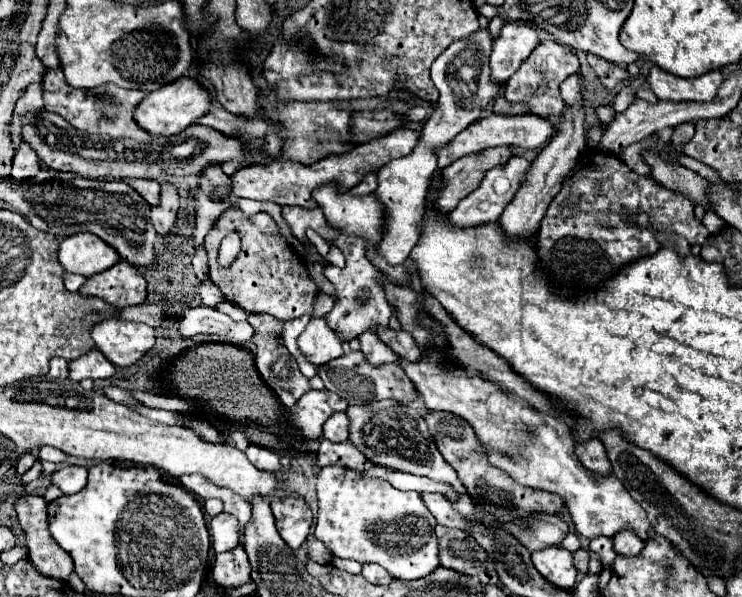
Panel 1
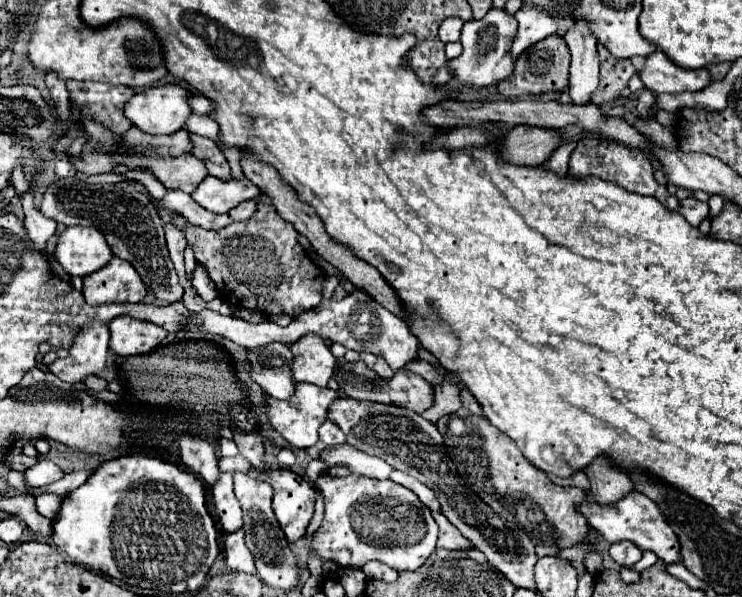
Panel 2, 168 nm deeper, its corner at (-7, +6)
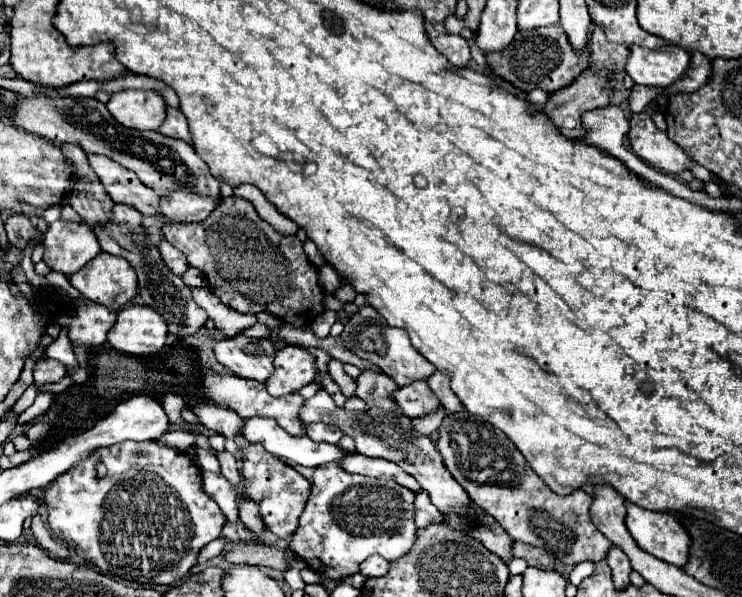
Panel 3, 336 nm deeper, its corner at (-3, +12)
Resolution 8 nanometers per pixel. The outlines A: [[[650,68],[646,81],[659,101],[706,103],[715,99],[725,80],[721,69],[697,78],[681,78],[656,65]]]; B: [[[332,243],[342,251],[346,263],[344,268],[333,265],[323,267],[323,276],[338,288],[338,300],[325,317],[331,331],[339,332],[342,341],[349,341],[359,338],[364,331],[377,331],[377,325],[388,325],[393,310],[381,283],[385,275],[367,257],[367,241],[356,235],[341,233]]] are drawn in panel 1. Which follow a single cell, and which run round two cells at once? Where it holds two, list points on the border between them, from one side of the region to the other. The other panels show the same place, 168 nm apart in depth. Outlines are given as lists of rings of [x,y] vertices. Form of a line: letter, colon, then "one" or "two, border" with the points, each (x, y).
A: one
B: one

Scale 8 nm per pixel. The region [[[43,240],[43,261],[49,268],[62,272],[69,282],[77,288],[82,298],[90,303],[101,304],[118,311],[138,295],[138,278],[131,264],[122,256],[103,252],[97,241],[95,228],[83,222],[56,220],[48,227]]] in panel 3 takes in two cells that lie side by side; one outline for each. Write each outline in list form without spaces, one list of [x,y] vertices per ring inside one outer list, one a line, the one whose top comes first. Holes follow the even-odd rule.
[[[56,220],[48,227],[43,240],[43,261],[65,276],[78,272],[102,251],[95,228],[83,222]]]
[[[103,251],[93,260],[87,261],[81,270],[71,274],[68,280],[88,302],[101,304],[115,311],[126,307],[138,295],[137,273],[131,264],[122,256],[109,255]]]

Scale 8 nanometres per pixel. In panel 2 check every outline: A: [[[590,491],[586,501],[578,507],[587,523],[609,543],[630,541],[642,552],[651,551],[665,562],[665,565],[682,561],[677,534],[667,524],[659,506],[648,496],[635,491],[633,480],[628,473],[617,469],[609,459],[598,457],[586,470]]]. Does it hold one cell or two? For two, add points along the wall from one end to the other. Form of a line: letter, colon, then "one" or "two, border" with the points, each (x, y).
A: two, border (634, 491), (632, 490), (621, 499), (609, 505), (599, 504), (590, 495), (590, 492)

